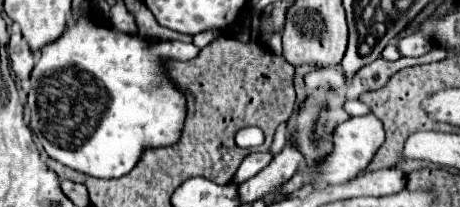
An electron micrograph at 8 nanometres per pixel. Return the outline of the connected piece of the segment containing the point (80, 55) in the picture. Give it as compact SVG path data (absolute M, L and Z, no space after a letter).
M82 17L82 21L70 21L66 33L58 41L40 49L40 59L30 75L28 107L32 111L30 127L40 137L46 153L62 165L86 173L98 179L116 179L132 171L138 163L144 147L166 147L180 139L186 101L184 95L170 85L166 69L160 59L188 61L200 53L194 43L182 41L160 41L150 43L136 35L120 33L116 29L94 25Z

